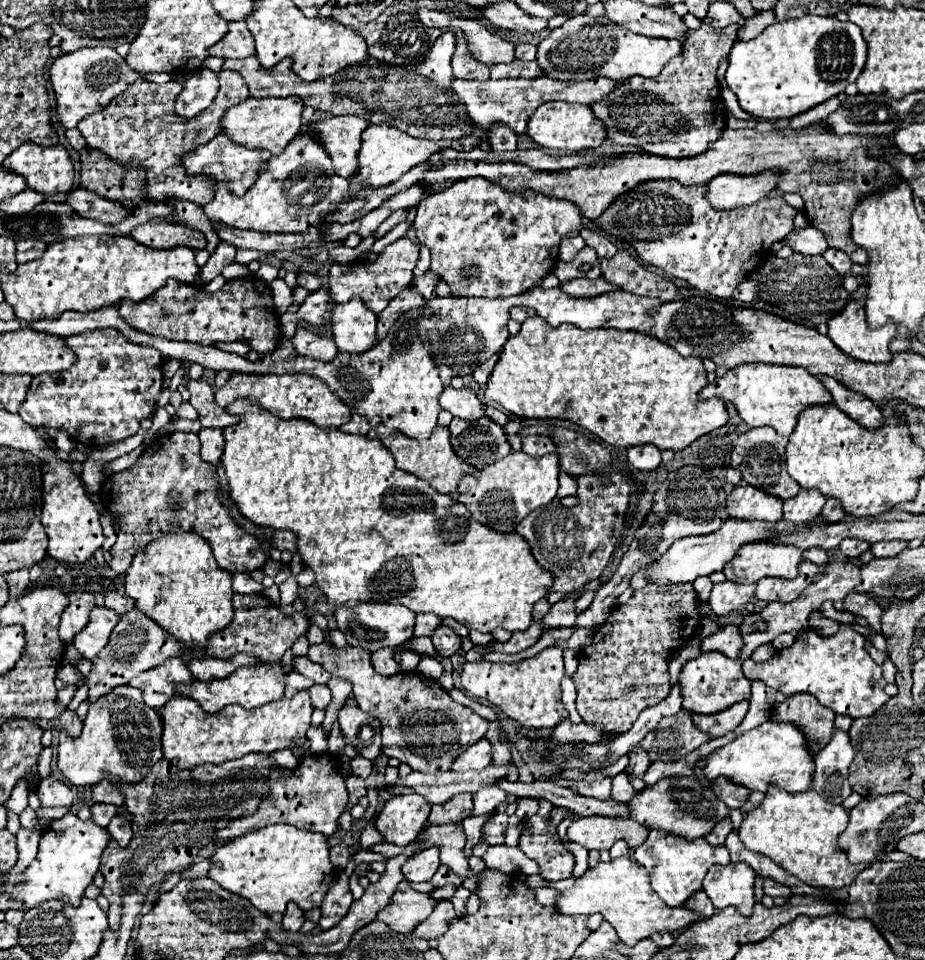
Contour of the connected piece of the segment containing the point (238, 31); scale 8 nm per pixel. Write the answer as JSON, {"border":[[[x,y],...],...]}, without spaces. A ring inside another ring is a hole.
{"border":[[[244,21],[230,23],[230,31],[222,41],[218,41],[214,47],[210,47],[210,53],[214,57],[222,59],[244,59],[250,55],[256,55],[254,49],[254,37],[248,33],[248,27]]]}

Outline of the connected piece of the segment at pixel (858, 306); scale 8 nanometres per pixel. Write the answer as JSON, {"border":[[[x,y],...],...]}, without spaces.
{"border":[[[850,301],[840,315],[836,315],[828,321],[828,337],[832,339],[832,343],[836,343],[836,347],[840,351],[844,351],[846,355],[850,355],[858,361],[866,361],[866,363],[888,363],[888,361],[892,361],[892,353],[888,351],[888,343],[890,343],[894,333],[896,333],[896,325],[884,325],[884,327],[872,331],[866,325],[864,305],[858,301]]]}

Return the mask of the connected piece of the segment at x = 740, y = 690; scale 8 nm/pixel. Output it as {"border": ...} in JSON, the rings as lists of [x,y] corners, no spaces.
{"border":[[[712,651],[712,653],[702,653],[698,659],[692,659],[684,665],[680,673],[680,687],[684,695],[684,703],[682,703],[684,709],[692,713],[702,713],[702,715],[714,715],[732,707],[738,701],[750,699],[752,683],[744,677],[740,661],[728,659]]]}

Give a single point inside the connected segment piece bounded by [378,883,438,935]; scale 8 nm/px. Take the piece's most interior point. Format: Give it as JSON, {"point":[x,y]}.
{"point":[408,909]}

